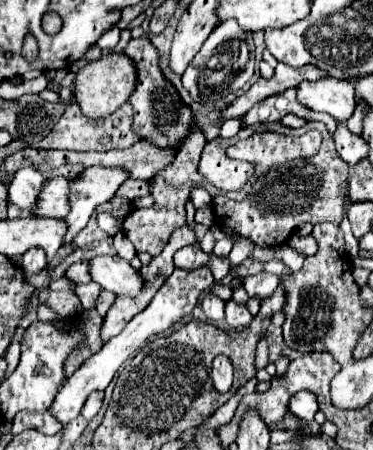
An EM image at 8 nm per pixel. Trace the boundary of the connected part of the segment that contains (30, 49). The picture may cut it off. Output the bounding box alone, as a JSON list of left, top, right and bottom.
[22,34,38,61]

